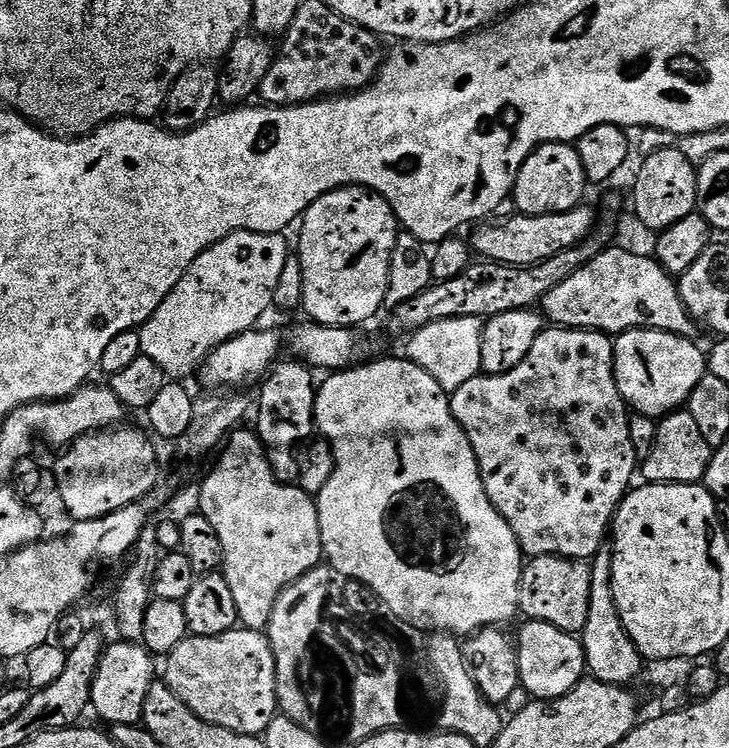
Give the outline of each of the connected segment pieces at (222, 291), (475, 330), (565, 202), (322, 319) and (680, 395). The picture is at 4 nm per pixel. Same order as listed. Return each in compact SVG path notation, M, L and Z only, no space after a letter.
M236 232L215 244L213 248L207 248L189 266L178 286L170 290L162 306L158 306L158 310L154 310L149 320L140 325L138 331L142 355L153 359L169 381L184 382L187 381L187 376L197 375L200 365L218 346L222 346L230 338L253 331L261 323L259 320L263 318L264 311L273 307L272 299L274 290L278 287L278 277L290 255L284 239L280 234L271 236L261 232Z
M479 316L430 322L430 326L422 326L407 337L406 356L422 366L422 370L426 370L444 392L451 394L458 390L458 386L466 386L470 378L481 375L483 333L484 320Z
M568 142L540 144L532 151L530 158L526 158L522 170L518 170L511 199L519 215L545 216L581 207L583 200L580 199L589 188L586 170L582 170L582 158L578 158L575 146Z
M349 186L336 188L322 198L318 198L304 211L299 221L300 265L304 279L303 311L308 311L307 319L317 324L335 328L352 328L364 324L376 311L384 308L384 299L390 278L390 254L398 235L398 221L379 194L367 188Z
M635 328L615 337L612 365L625 404L640 414L667 414L687 405L694 386L706 375L706 352L686 336Z

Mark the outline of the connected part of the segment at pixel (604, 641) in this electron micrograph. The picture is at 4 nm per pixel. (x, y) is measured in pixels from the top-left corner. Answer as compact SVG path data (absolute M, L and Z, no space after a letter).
M605 546L599 548L590 561L592 581L590 582L590 614L586 614L586 626L582 633L584 645L584 663L591 679L601 680L607 684L632 686L646 667L646 661L636 649L614 602L612 585L612 550Z

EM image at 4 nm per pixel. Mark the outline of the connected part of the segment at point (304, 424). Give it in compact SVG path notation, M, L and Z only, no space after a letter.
M277 363L259 385L260 400L258 396L258 403L254 408L254 417L256 416L254 431L262 442L272 473L284 484L295 485L300 478L302 449L314 436L318 384L317 381L312 381L314 372L307 364L284 363Z

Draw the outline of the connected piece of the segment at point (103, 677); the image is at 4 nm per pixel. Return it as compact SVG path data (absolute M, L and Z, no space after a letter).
M140 642L109 643L100 657L100 665L92 683L91 711L97 712L108 726L140 724L144 719L146 694L158 676L158 664Z

